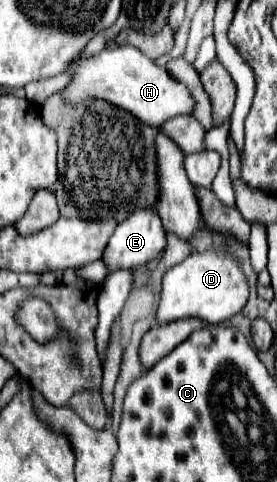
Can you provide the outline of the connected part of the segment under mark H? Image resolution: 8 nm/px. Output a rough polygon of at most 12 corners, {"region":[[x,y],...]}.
{"region":[[132,45],[74,61],[64,103],[102,99],[160,127],[188,89]]}

